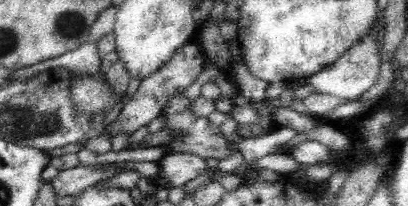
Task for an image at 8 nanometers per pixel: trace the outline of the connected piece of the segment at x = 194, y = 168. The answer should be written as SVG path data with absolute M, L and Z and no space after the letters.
M190 153L164 155L158 163L161 167L161 178L166 179L175 188L183 187L188 181L200 175L210 178L218 172L218 169L215 172L209 171L207 160Z

